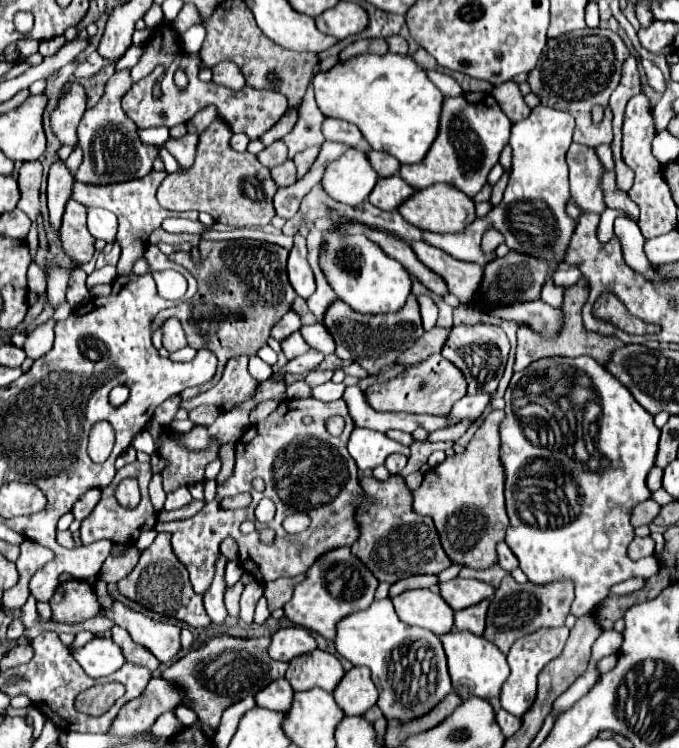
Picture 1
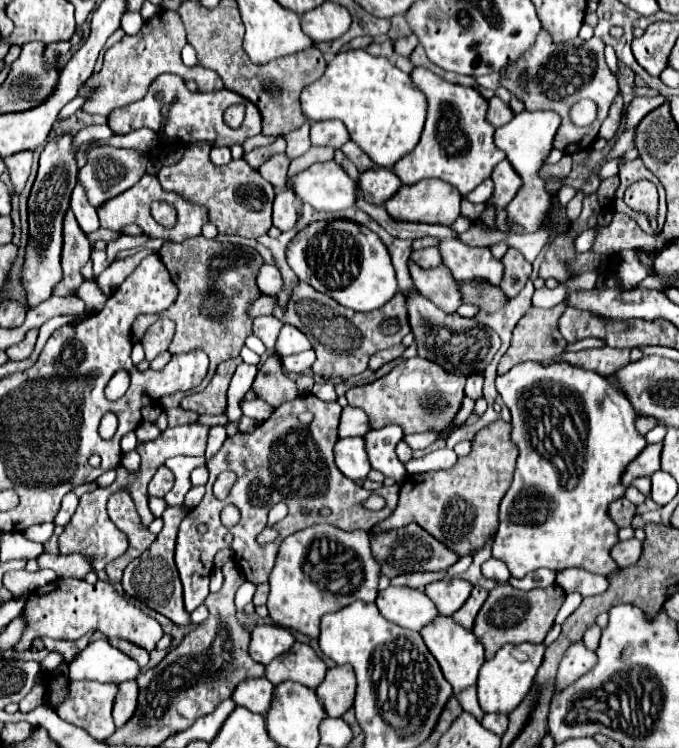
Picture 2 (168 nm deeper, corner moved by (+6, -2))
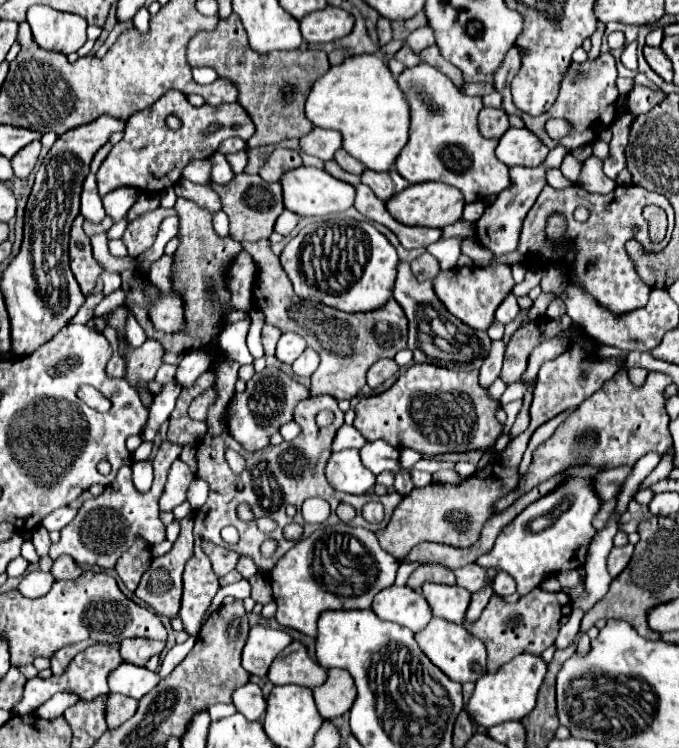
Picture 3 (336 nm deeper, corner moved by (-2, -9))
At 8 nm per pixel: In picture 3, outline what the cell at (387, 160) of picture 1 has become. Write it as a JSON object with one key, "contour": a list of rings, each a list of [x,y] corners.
{"contour":[[[338,150],[336,152],[336,156],[334,156],[334,160],[340,164],[340,168],[344,168],[344,170],[348,170],[350,174],[362,174],[364,172],[364,164],[360,164],[360,162],[356,162],[356,158],[352,158],[346,150]]]}

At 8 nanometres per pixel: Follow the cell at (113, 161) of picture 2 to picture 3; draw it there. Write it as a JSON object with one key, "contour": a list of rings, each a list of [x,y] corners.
{"contour":[[[118,188],[118,190],[110,192],[108,196],[104,196],[106,214],[118,222],[120,218],[124,218],[128,214],[132,204],[138,200],[138,194],[140,192],[134,188]]]}

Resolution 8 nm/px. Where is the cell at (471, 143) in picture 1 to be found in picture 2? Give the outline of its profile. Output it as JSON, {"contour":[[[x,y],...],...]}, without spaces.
{"contour":[[[422,67],[414,69],[412,81],[418,89],[424,89],[428,99],[428,117],[420,143],[412,153],[408,153],[408,157],[402,157],[392,171],[404,185],[418,183],[426,177],[436,177],[454,185],[462,195],[468,195],[484,179],[488,179],[494,165],[504,159],[504,151],[500,151],[494,143],[496,129],[486,119],[488,101],[476,89],[448,83]]]}

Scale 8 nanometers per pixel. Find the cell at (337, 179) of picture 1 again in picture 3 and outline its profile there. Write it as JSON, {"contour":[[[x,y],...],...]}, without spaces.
{"contour":[[[312,166],[294,168],[292,172],[286,172],[280,178],[280,184],[282,184],[282,192],[284,192],[286,210],[296,212],[300,218],[344,212],[354,204],[354,186],[332,178],[326,170],[320,170],[320,168],[312,168]]]}

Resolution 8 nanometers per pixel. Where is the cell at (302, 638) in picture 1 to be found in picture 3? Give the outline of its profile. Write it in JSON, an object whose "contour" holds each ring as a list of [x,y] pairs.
{"contour":[[[262,624],[250,628],[242,650],[242,666],[252,676],[266,676],[272,660],[292,642],[284,630],[274,630]]]}

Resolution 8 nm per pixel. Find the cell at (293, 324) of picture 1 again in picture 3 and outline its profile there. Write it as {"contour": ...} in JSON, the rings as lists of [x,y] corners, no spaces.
{"contour":[[[264,324],[264,328],[262,328],[262,344],[264,344],[264,354],[266,356],[274,354],[278,338],[280,338],[280,330],[276,326],[272,326],[272,324]]]}

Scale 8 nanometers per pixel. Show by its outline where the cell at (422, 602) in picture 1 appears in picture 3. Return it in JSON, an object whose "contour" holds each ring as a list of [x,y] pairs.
{"contour":[[[408,586],[386,588],[372,602],[372,610],[380,620],[396,622],[412,632],[420,632],[432,618],[432,610],[424,596]]]}

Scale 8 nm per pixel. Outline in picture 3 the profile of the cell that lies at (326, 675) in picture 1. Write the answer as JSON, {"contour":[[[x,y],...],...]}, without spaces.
{"contour":[[[292,642],[288,648],[284,648],[268,670],[268,678],[276,686],[298,684],[304,688],[316,688],[324,684],[326,676],[328,670],[308,656],[308,650],[302,642]]]}

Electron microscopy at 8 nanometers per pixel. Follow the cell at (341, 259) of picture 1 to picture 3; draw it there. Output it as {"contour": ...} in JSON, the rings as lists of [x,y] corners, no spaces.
{"contour":[[[352,218],[318,220],[304,226],[280,254],[294,292],[342,312],[370,312],[382,308],[392,296],[398,254],[370,222]]]}

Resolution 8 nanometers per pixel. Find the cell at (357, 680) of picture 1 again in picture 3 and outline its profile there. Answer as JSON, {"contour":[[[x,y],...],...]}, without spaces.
{"contour":[[[330,668],[324,684],[312,690],[318,712],[324,720],[332,720],[350,710],[356,698],[356,686],[346,670]]]}

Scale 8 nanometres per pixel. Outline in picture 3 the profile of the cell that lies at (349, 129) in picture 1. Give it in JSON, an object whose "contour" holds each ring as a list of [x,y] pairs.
{"contour":[[[314,128],[308,136],[300,138],[300,150],[320,160],[332,160],[334,152],[342,146],[342,136],[336,130]]]}

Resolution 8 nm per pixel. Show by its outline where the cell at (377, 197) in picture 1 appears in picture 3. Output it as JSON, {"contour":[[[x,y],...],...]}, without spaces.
{"contour":[[[364,170],[362,172],[362,182],[366,186],[370,186],[374,190],[374,194],[380,198],[380,200],[390,200],[394,194],[398,194],[400,190],[404,190],[408,186],[408,182],[396,172],[396,170],[390,170],[390,172],[374,172],[374,170]]]}

